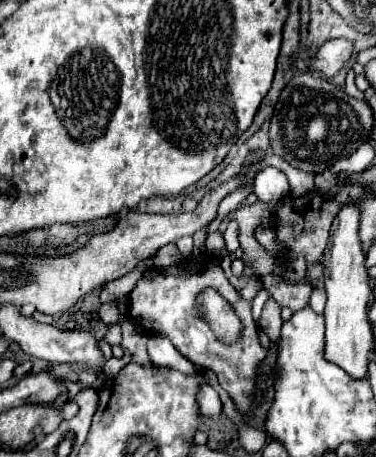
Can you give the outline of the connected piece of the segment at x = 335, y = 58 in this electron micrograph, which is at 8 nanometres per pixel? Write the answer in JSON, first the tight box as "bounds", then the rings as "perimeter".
{"bounds":[309,40,355,78],"perimeter":[[[327,40],[319,46],[317,54],[309,62],[309,72],[317,72],[321,78],[333,78],[341,72],[347,60],[355,56],[355,46],[349,40]]]}

